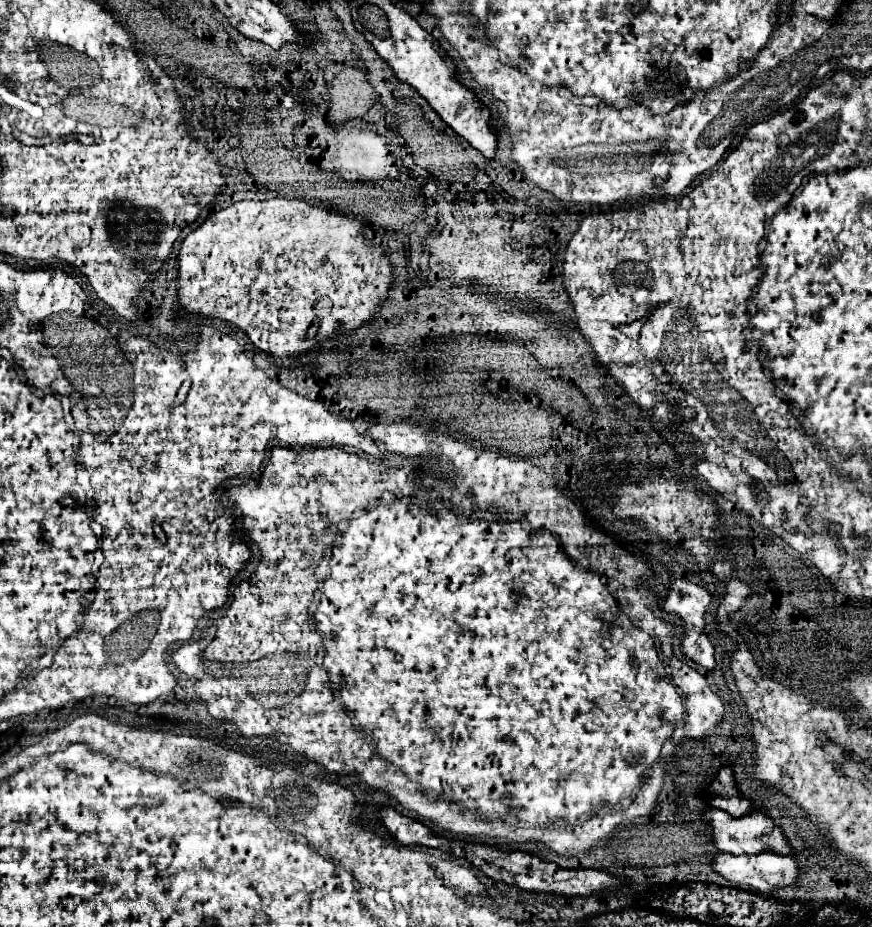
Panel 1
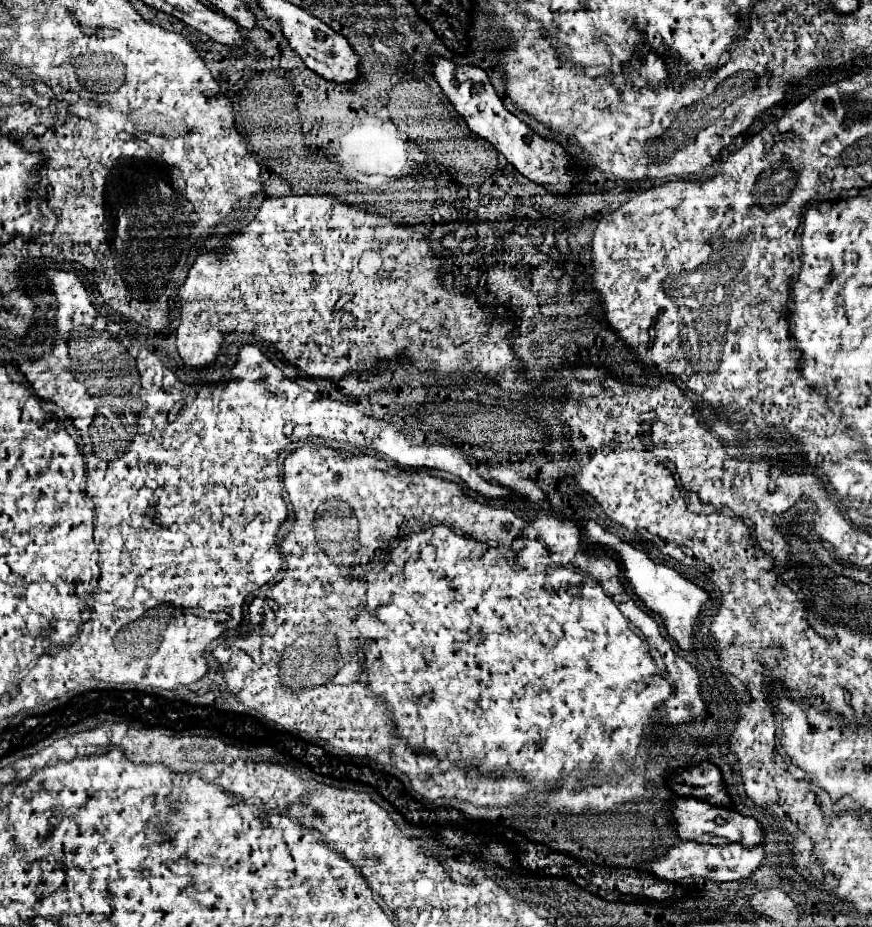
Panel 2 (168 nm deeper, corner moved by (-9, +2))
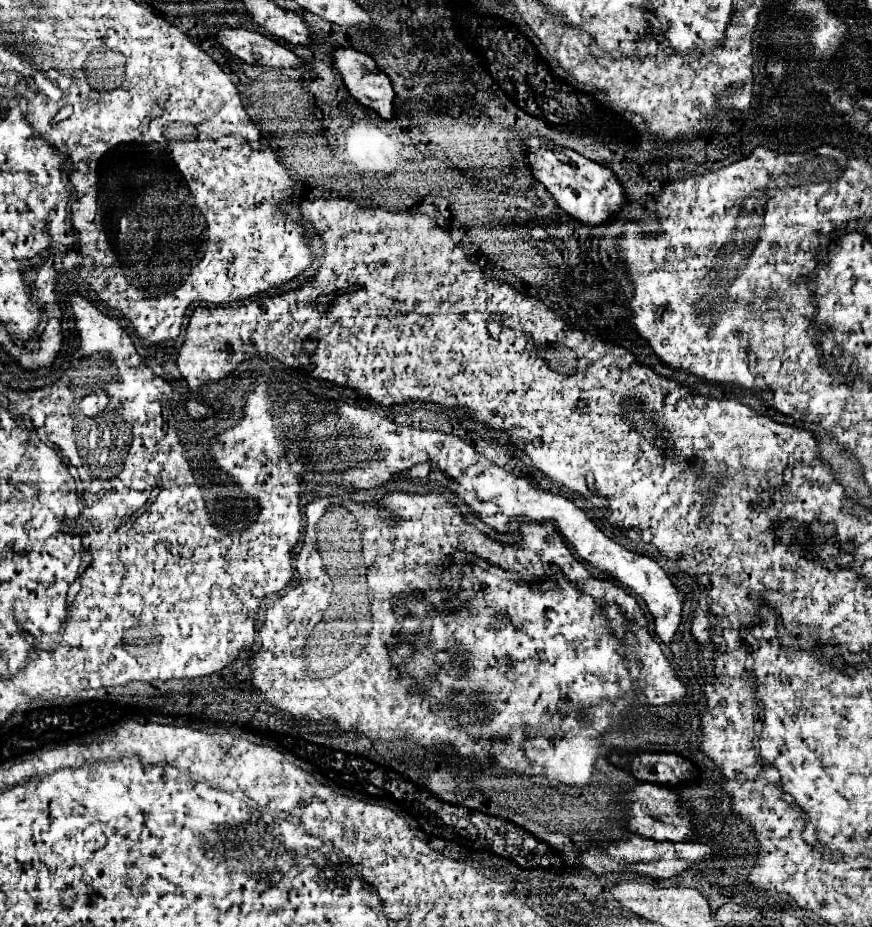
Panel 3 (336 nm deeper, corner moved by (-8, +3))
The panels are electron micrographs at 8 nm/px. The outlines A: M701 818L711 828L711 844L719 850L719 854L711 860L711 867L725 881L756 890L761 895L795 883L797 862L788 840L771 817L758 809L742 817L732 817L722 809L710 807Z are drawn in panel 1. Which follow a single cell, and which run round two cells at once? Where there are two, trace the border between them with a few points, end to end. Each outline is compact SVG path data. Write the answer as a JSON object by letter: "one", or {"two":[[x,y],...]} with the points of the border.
{"A":{"two":[[719,852],[755,854],[757,852],[769,851],[776,854],[791,855]]}}

